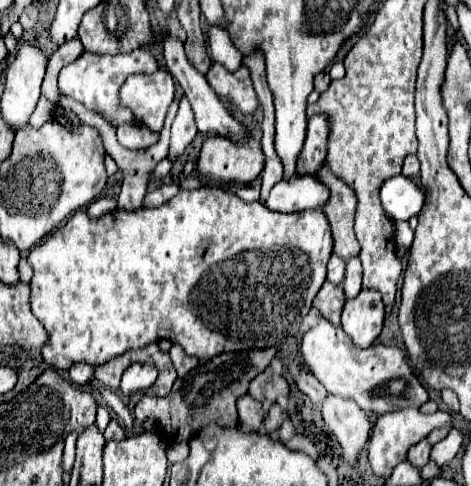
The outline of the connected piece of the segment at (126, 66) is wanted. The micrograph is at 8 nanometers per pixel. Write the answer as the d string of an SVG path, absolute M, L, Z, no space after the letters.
M146 47L134 49L132 53L118 53L118 55L96 55L96 53L84 53L76 63L70 63L60 71L58 77L58 89L82 105L86 105L92 111L102 111L108 117L116 119L118 123L134 123L128 109L118 105L118 89L122 87L124 79L134 73L154 73L158 71L158 63L152 57L152 53Z

